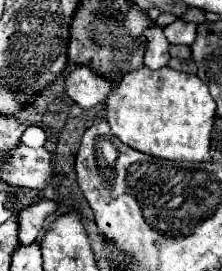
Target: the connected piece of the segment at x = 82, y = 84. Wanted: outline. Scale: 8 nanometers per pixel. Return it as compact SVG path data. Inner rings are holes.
M88 66L74 68L66 76L66 92L68 96L82 108L94 108L96 104L104 102L108 92L112 90L112 82L100 74L96 74Z

